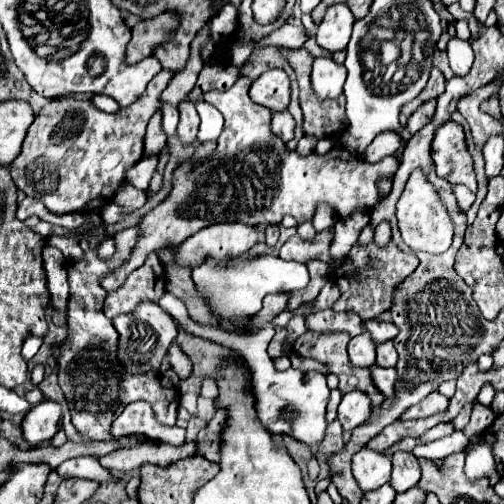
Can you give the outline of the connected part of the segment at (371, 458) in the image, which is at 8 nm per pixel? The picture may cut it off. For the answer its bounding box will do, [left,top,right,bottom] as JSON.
[353,448,391,492]

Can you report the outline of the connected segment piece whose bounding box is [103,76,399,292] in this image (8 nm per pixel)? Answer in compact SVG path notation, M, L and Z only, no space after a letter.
M239 76L229 90L209 90L203 96L205 102L213 104L225 116L217 150L197 164L185 160L175 170L171 194L141 220L143 238L139 238L139 246L135 246L129 262L103 278L103 288L115 292L133 270L143 266L151 252L159 254L165 248L173 248L197 230L217 222L243 222L249 226L279 224L283 216L291 214L297 224L303 224L313 220L319 204L327 204L339 218L347 218L355 210L371 212L383 200L377 182L385 176L395 176L399 170L397 158L387 156L371 164L363 156L339 146L327 154L311 152L297 156L295 152L283 152L281 140L269 130L271 110L249 98L249 86L251 78Z

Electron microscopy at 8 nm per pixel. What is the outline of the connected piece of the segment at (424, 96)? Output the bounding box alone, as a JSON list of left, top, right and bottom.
[401,68,445,126]

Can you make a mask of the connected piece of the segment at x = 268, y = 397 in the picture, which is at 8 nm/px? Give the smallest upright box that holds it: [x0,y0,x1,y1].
[159,280,339,450]

